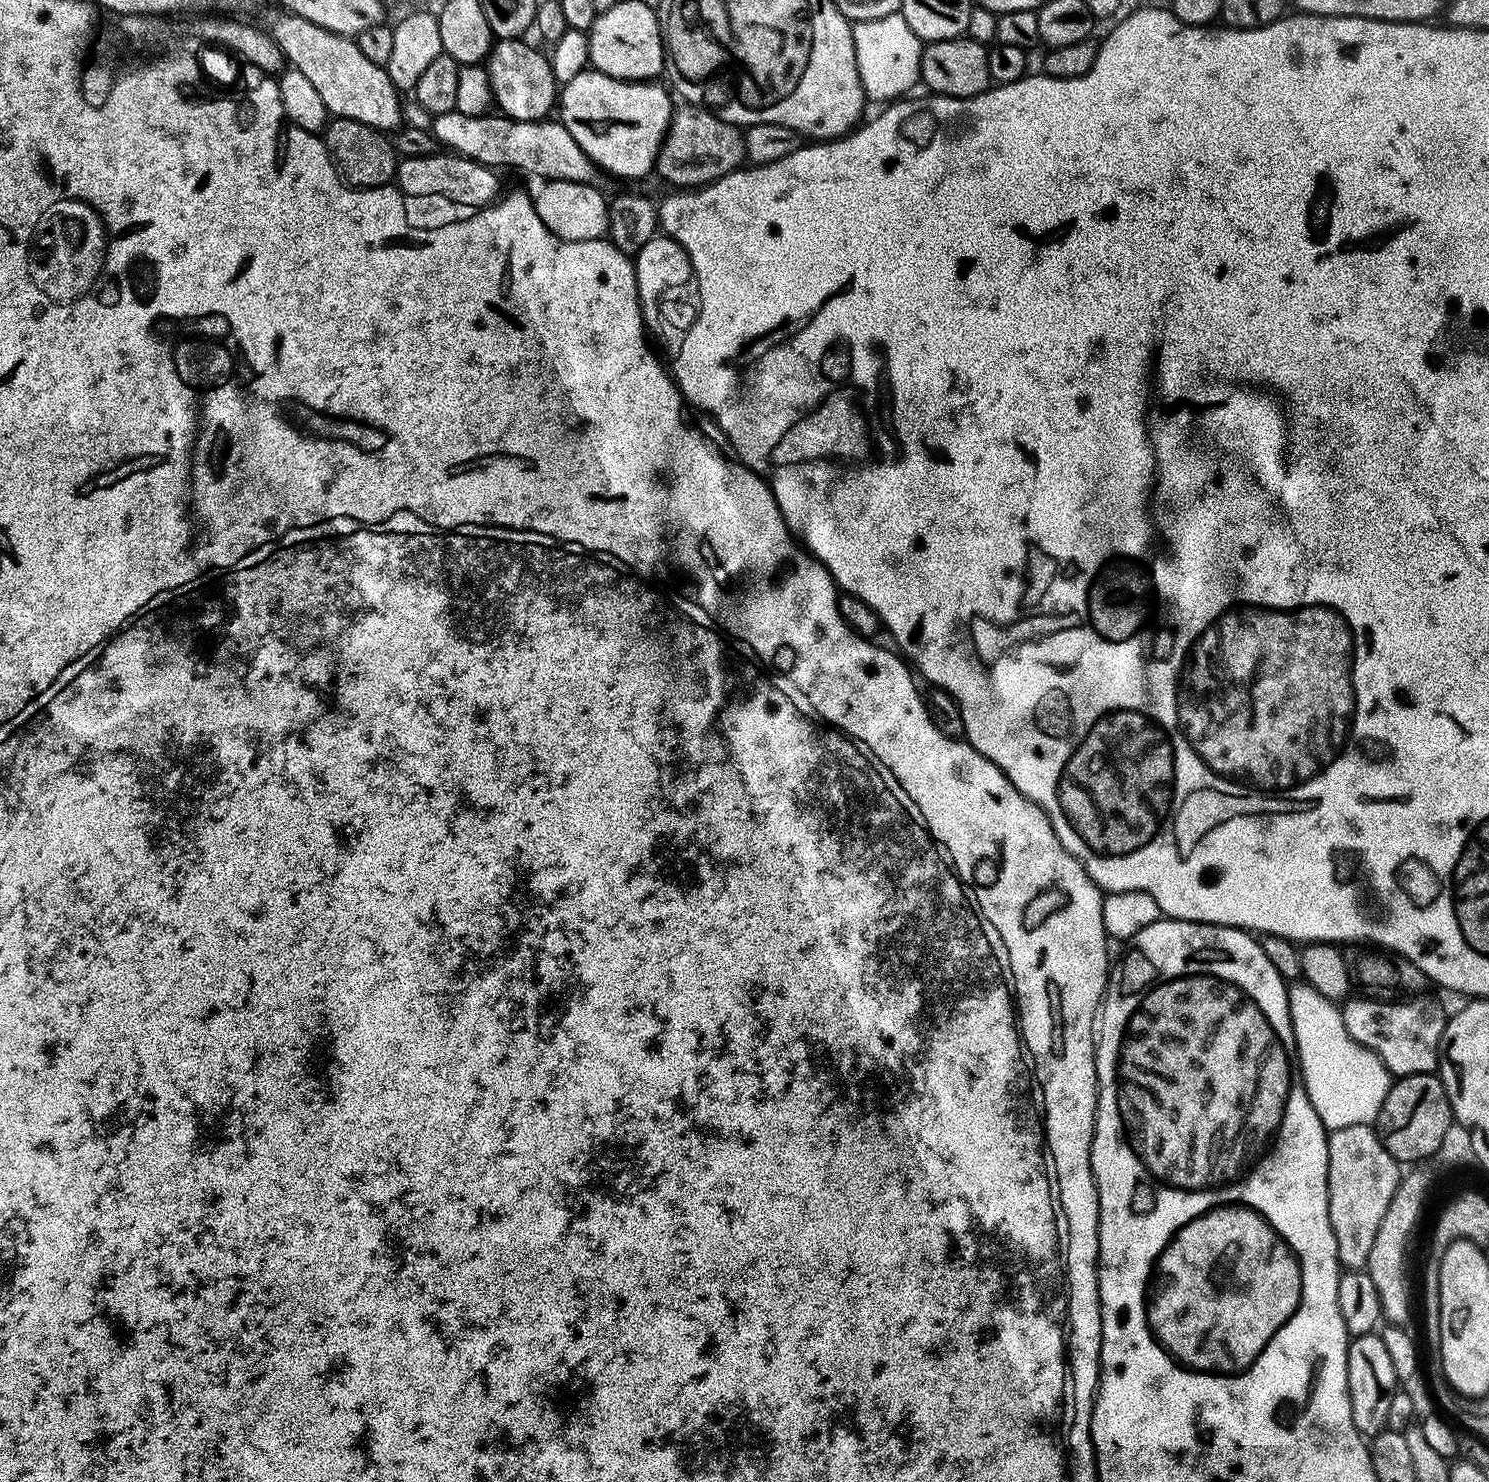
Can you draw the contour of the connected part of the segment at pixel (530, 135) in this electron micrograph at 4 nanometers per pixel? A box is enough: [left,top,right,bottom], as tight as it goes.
[430,112,602,185]

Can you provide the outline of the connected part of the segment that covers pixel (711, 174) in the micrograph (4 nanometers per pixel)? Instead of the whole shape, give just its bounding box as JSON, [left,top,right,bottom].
[655,104,744,190]

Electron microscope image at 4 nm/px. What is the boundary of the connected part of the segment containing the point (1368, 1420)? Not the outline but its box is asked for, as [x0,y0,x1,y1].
[1346,1334,1398,1438]

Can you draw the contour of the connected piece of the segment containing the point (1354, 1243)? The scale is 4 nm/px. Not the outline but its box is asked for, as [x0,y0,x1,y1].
[1328,1124,1401,1269]

